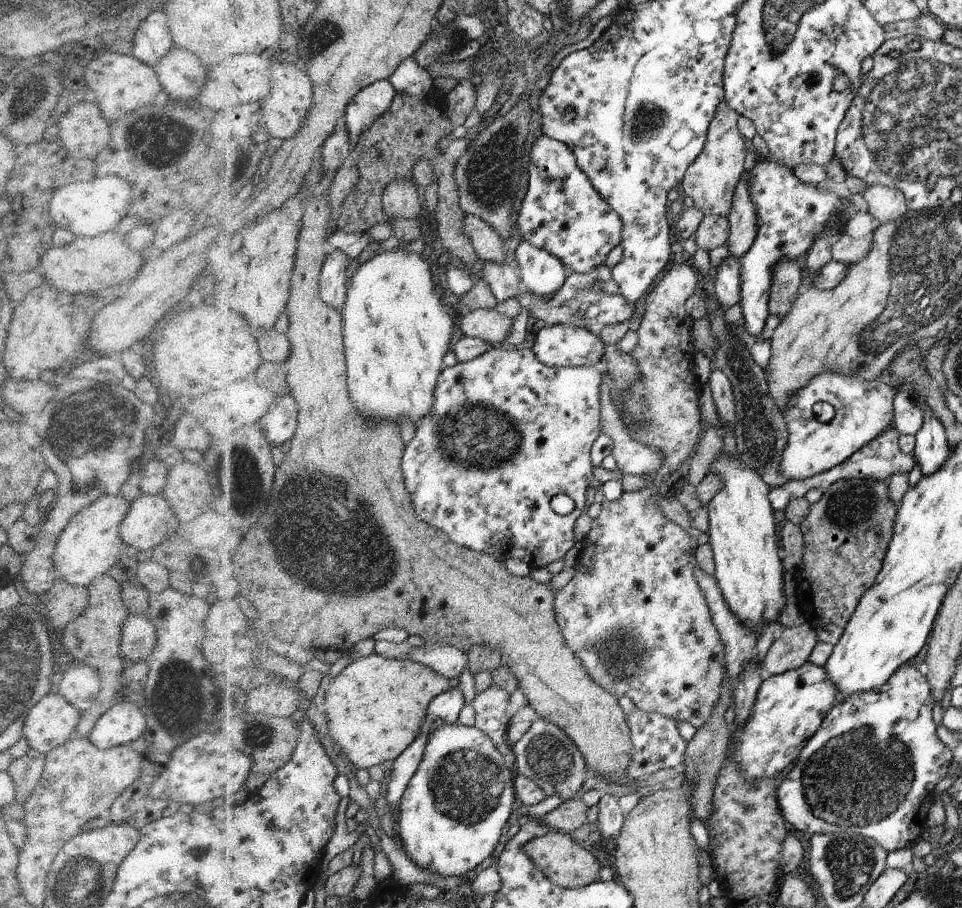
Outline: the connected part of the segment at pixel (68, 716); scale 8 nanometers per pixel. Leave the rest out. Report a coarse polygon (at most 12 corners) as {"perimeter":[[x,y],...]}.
{"perimeter":[[48,693],[21,736],[44,756],[70,740],[81,719]]}

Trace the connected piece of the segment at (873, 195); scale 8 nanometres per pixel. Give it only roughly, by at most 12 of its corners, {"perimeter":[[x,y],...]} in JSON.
{"perimeter":[[869,185],[869,213],[892,223],[909,211],[897,188]]}

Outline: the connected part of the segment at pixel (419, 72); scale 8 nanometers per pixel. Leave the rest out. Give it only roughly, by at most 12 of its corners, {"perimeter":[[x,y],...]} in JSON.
{"perimeter":[[416,56],[391,81],[418,99],[434,96],[434,79]]}

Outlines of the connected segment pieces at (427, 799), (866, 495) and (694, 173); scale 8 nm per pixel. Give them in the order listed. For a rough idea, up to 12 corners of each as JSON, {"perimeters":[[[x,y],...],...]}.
{"perimeters":[[[475,726],[430,734],[401,802],[419,867],[462,877],[514,810],[513,763]],[[835,482],[800,524],[800,609],[845,628],[884,566],[886,482]],[[723,100],[681,193],[727,217],[746,158],[738,113]]]}

